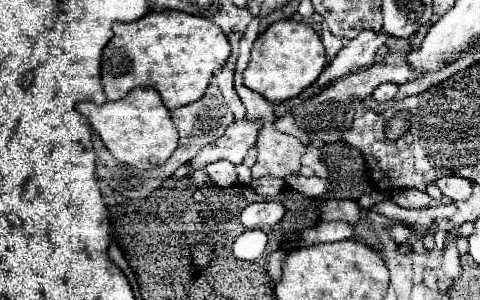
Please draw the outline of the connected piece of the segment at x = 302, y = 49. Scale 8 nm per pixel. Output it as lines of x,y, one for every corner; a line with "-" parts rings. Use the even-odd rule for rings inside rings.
284,19
272,23
254,41
252,59
244,71
244,85
260,93
270,103
282,103
306,91
306,87
310,87
318,79
324,67
326,67
326,53
320,35
308,23

